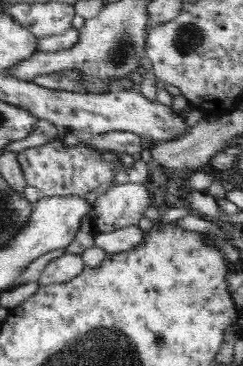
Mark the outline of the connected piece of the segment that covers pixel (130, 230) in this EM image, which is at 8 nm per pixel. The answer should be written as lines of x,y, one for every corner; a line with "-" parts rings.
131,225
109,233
95,232
94,243
107,254
116,254
133,249
147,234
138,225

